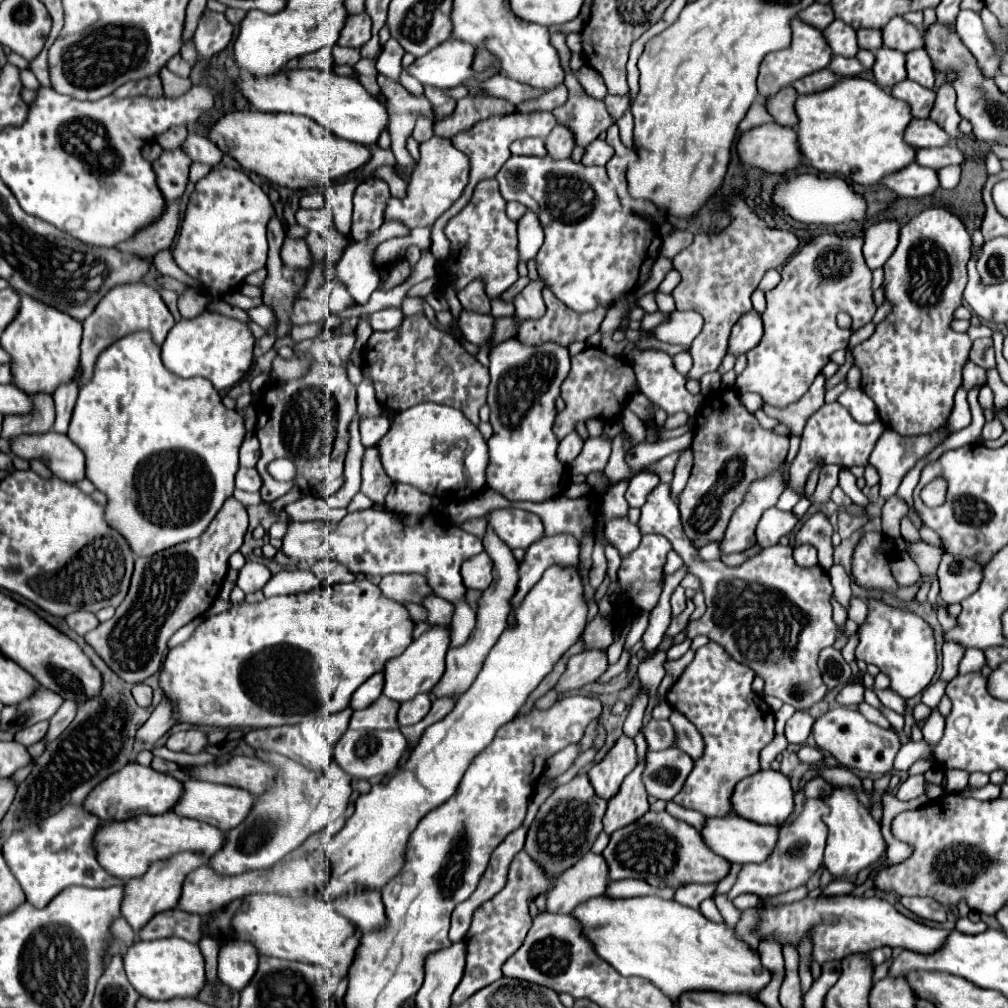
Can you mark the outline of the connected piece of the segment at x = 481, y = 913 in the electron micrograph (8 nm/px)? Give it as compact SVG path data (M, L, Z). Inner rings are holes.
M524 850L514 856L510 864L510 872L508 872L508 884L504 886L504 890L474 910L472 926L466 934L466 946L468 946L466 970L464 970L464 978L460 980L458 988L452 994L452 1004L462 1004L480 988L502 978L502 972L500 972L502 964L520 948L520 944L524 942L530 930L532 918L528 912L528 902L536 894L546 892L550 886L552 886L552 880L544 876L540 866Z

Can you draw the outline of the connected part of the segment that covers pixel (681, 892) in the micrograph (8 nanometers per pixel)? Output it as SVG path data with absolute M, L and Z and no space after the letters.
M690 884L690 886L682 886L676 890L674 900L680 904L698 909L704 898L712 896L717 888L717 884Z

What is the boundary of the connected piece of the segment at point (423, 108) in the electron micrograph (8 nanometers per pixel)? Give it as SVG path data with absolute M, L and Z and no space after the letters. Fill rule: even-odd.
M378 74L378 86L382 94L388 98L388 132L392 138L392 152L396 156L396 162L402 166L412 166L412 156L406 150L406 140L412 136L412 128L418 114L432 118L430 102L426 100L426 96L408 94L404 86L388 80L382 74Z

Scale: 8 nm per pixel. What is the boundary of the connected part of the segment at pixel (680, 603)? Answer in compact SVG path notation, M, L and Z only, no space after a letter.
M678 586L678 588L676 588L676 592L672 594L672 616L674 616L674 618L676 618L676 616L680 616L680 614L684 612L684 608L686 608L684 588L682 588L682 586Z

